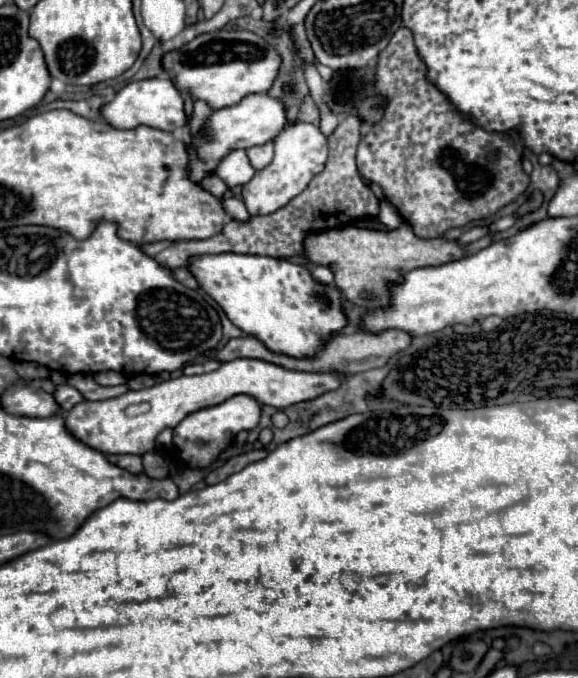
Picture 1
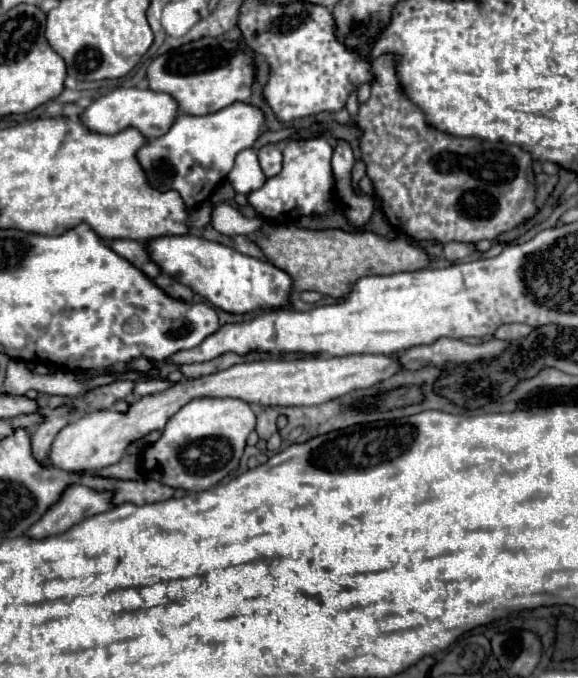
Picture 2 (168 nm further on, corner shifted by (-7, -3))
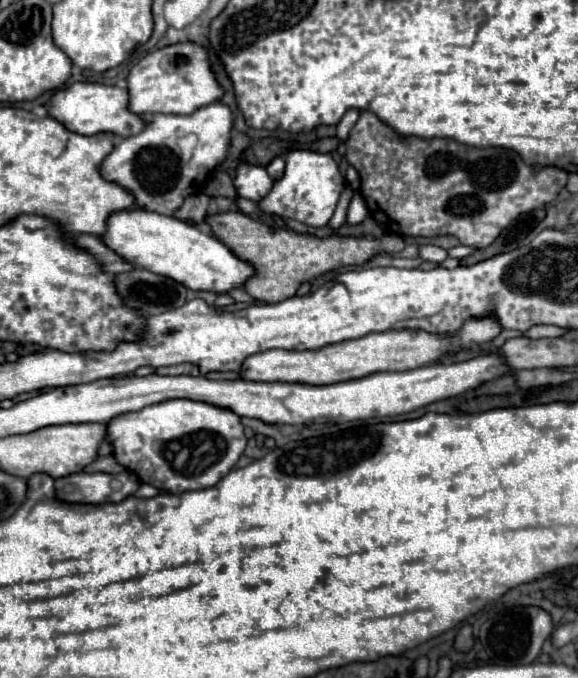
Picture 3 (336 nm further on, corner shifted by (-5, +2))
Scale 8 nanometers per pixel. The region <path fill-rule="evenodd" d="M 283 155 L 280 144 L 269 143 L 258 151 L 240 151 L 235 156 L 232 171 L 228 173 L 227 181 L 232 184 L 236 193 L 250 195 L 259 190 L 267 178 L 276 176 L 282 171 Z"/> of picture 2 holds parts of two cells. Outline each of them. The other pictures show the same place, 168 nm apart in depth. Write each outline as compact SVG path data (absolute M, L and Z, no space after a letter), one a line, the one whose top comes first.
M269 143L257 151L258 161L267 178L276 176L283 168L283 155L280 144Z
M255 150L240 151L235 156L234 166L227 177L227 181L234 188L233 190L245 195L259 190L266 179Z

